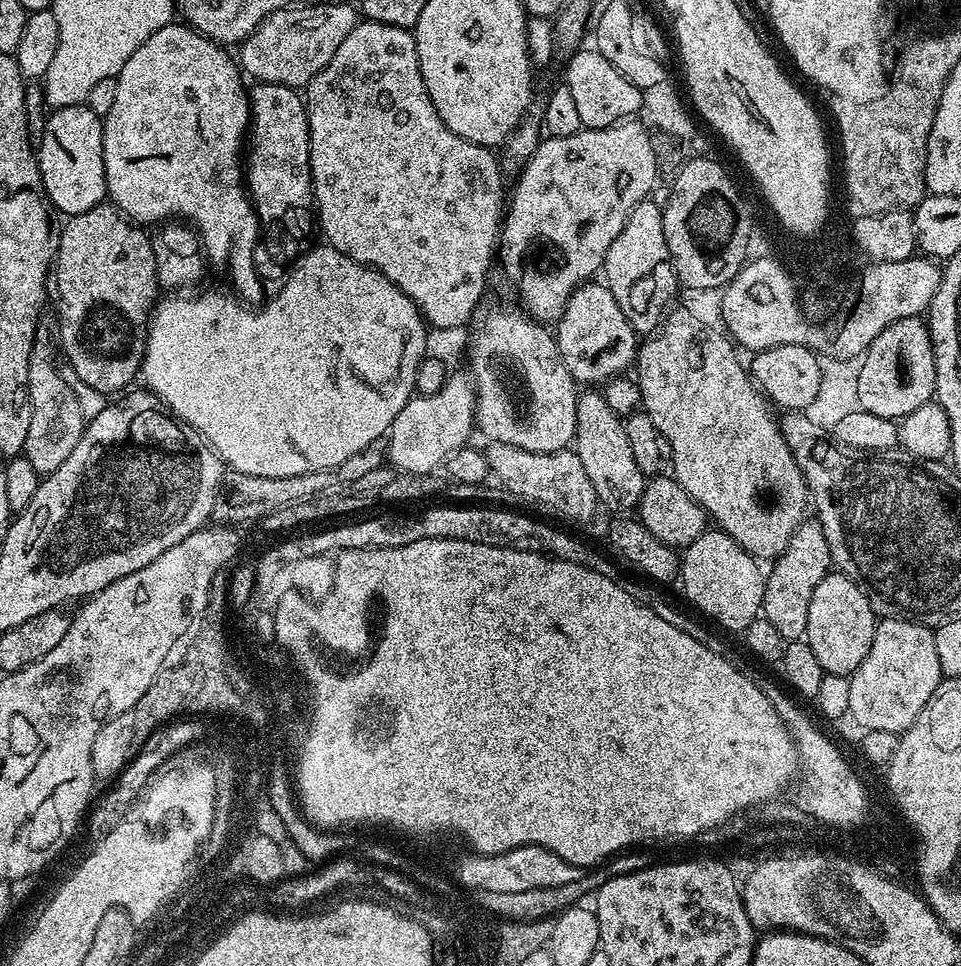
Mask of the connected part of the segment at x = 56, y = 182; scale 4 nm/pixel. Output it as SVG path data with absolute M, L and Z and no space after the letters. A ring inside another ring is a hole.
M87 103L62 106L61 108L51 109L47 113L44 133L38 145L38 159L40 173L42 174L42 191L47 203L57 213L59 213L58 211L64 212L65 217L77 216L86 210L90 210L95 204L105 203L108 187L106 186L106 170L102 158L103 133L103 119L96 116L94 110L88 108Z

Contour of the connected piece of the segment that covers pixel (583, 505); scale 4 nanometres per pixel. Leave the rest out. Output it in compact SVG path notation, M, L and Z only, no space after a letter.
M491 441L483 449L484 457L488 460L488 471L493 477L504 483L504 488L512 496L525 500L528 504L537 504L556 516L565 516L568 520L588 520L598 509L596 491L590 486L590 477L586 475L586 469L582 467L582 458L574 450L562 452L531 452L530 450L518 450L518 446L506 446L506 442Z

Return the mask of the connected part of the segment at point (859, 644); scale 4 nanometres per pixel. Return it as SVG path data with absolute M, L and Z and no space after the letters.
M833 570L826 578L822 578L810 598L806 639L810 650L814 650L814 655L818 657L824 673L851 677L858 666L862 666L862 658L870 654L877 623L878 617L868 595L849 576Z

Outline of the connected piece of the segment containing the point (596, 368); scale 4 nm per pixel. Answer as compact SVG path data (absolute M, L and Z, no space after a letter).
M589 282L570 294L566 310L554 324L556 345L570 370L572 379L580 386L603 386L616 376L625 375L635 365L638 333L632 329L622 306L614 302L607 284Z

